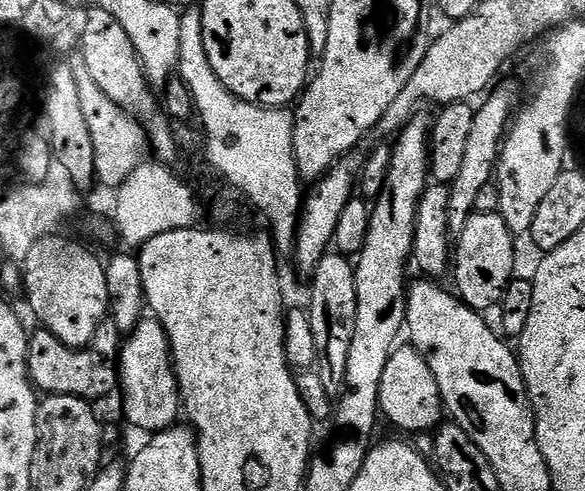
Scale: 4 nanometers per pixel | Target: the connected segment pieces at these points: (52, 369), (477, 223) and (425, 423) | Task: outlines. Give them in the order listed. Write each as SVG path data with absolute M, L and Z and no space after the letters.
M111 318L105 319L101 329L97 332L97 338L94 342L94 348L97 348L96 356L92 350L77 350L67 348L58 337L50 331L39 330L32 332L28 342L28 379L41 393L51 394L53 396L68 395L76 396L78 399L89 402L97 402L103 396L108 396L112 391L118 388L118 363L116 364L116 355L120 352L120 340L122 334L116 328L116 324Z
M499 211L472 215L463 221L464 229L460 232L460 241L455 241L454 280L455 291L468 307L486 312L490 306L503 299L503 291L512 282L516 270L516 244L513 232L506 226Z
M411 346L394 347L382 371L380 384L379 411L383 419L385 416L404 432L431 433L441 423L442 414L436 411L441 404L440 387L421 352Z

